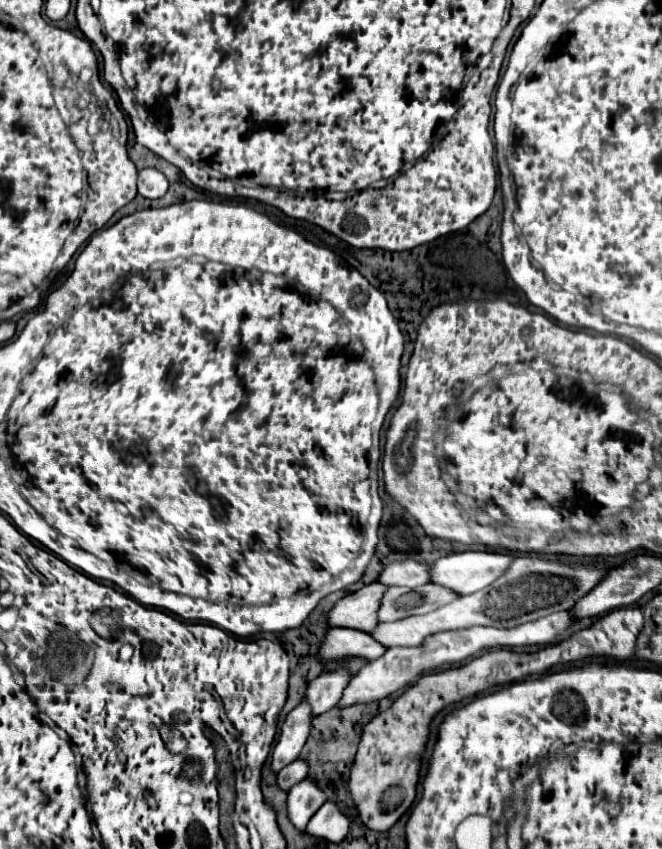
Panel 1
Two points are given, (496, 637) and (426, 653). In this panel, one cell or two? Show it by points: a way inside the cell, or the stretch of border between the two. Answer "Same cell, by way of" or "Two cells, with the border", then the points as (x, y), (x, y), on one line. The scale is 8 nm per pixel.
Same cell, by way of (438, 655)

